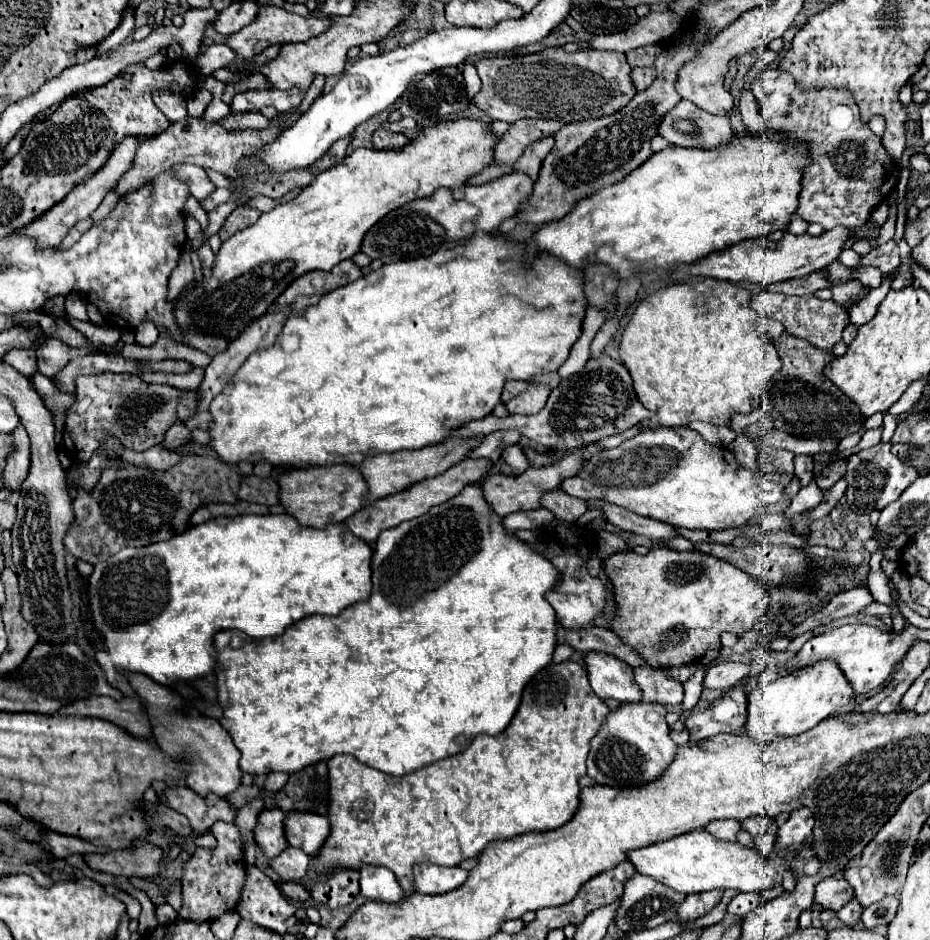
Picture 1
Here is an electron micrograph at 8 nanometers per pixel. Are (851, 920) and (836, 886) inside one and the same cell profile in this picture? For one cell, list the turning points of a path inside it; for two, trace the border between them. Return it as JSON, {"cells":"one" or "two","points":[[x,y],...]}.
{"cells":"two","points":[[836,913],[840,911],[840,908],[843,908],[846,905],[846,902],[848,902],[850,898],[853,898],[853,895]]}

